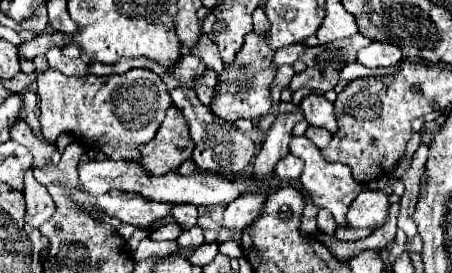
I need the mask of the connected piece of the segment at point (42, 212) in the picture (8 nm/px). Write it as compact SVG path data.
M31 172L25 174L25 188L23 188L23 196L25 196L25 222L39 228L41 224L49 222L53 212L55 212L55 204L53 198L49 196L47 188L41 186Z

